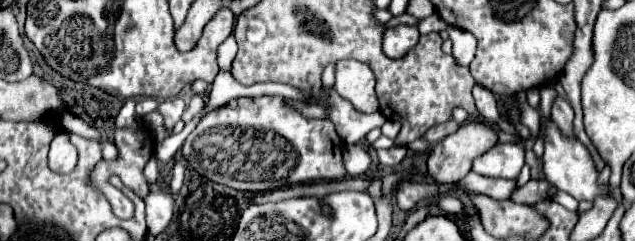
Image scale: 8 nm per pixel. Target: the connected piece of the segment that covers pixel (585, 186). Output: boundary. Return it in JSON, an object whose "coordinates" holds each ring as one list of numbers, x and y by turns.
{"coordinates":[[553,121,547,123,547,131,545,131,543,165,545,165,547,181,551,185,555,185,557,189,569,193,577,201,591,201,593,203,599,195,605,197,605,195,611,193,609,183,607,185,599,185,599,171,597,171,597,167,593,163,593,157,591,157,589,149,585,149,585,145,581,141,571,141,571,139,563,137]]}

